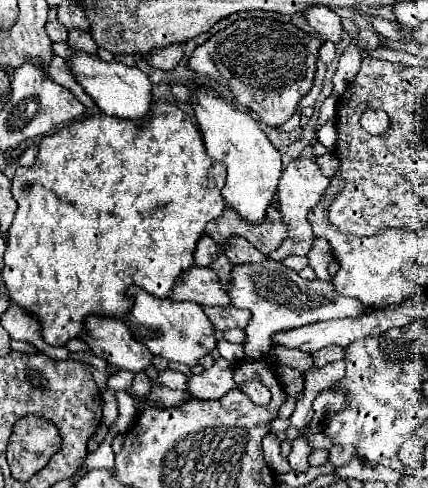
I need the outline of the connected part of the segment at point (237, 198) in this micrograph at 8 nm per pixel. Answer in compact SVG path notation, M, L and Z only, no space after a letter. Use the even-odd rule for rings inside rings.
M211 87L191 89L189 105L193 107L195 119L199 123L207 155L215 161L225 163L227 167L227 181L221 191L225 203L235 209L247 223L263 223L267 207L275 199L277 183L283 171L281 153L271 145L255 119L251 119L247 113L237 111Z

